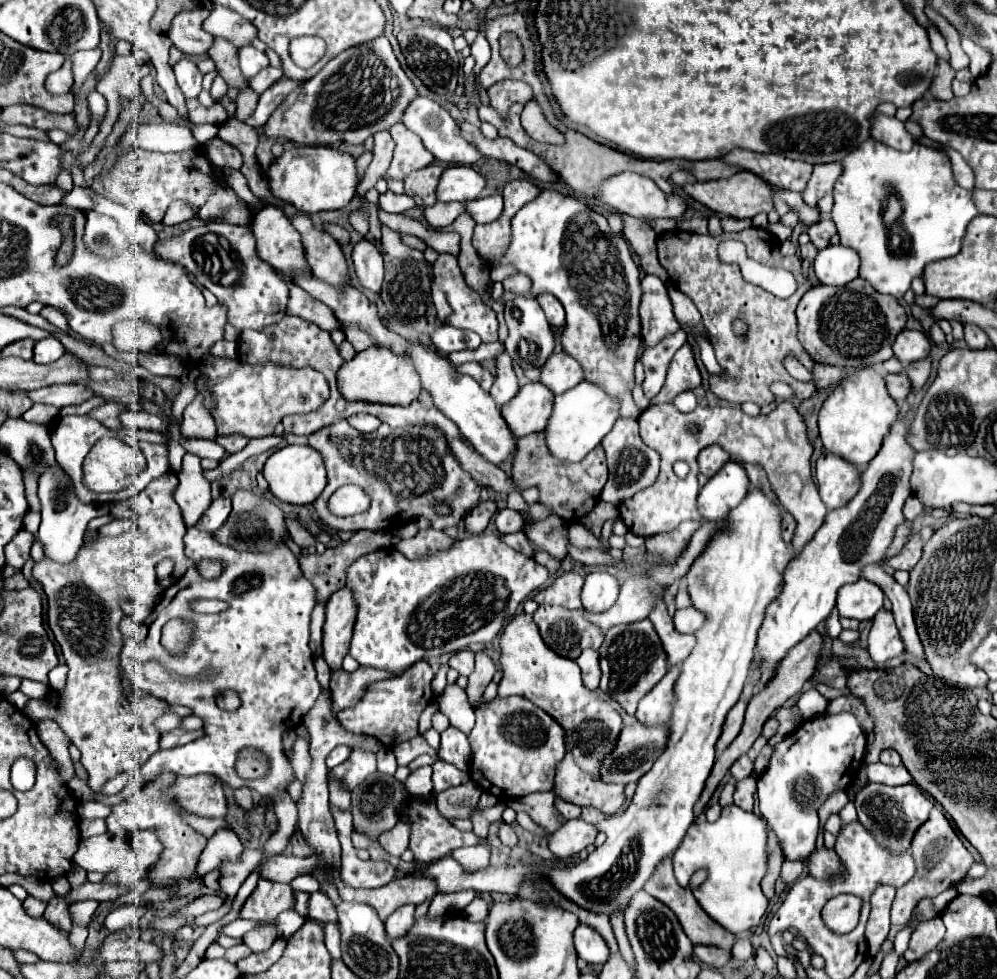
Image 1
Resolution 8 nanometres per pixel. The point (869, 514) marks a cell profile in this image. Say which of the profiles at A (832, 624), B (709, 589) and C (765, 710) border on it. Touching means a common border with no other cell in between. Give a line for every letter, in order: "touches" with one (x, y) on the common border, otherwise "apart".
A: touches (829, 614)
B: touches (768, 606)
C: touches (783, 657)

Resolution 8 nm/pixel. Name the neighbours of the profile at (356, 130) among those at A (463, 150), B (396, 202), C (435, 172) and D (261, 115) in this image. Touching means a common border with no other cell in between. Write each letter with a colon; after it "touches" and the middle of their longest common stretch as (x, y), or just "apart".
A: touches (406, 107)
B: apart
C: apart
D: touches (279, 104)

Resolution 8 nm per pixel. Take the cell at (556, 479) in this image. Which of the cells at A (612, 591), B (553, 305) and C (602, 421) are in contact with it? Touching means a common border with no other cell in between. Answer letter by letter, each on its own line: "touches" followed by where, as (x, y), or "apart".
A: apart
B: apart
C: touches (564, 459)

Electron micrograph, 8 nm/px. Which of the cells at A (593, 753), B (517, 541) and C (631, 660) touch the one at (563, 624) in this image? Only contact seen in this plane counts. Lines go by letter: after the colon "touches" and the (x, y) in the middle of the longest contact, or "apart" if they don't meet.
A: touches (548, 645)
B: apart
C: touches (603, 641)

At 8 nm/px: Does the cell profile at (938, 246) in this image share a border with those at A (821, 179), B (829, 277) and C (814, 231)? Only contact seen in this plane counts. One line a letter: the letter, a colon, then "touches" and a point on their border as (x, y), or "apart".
A: touches (837, 178)
B: touches (857, 253)
C: touches (835, 223)

